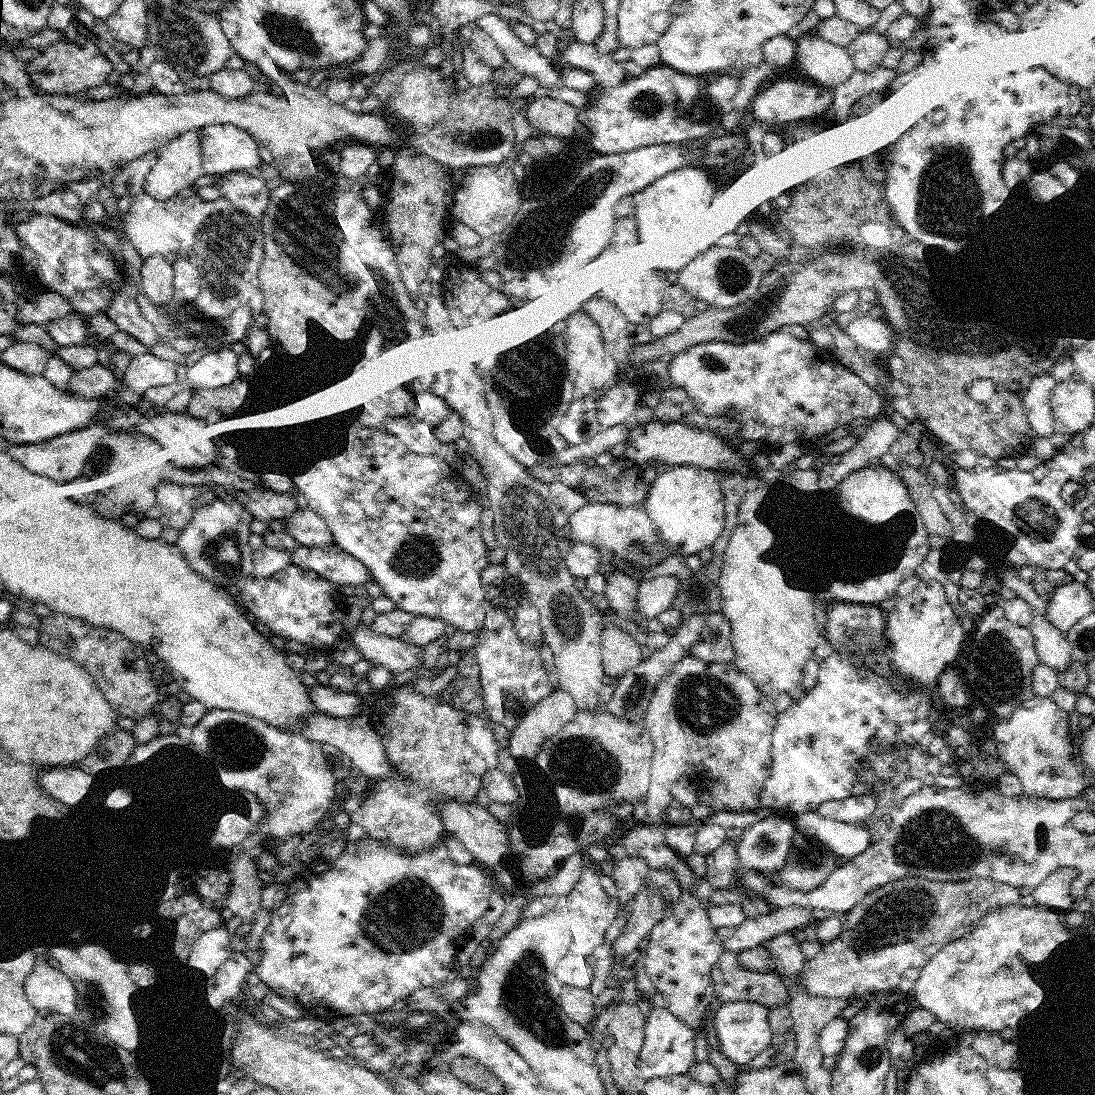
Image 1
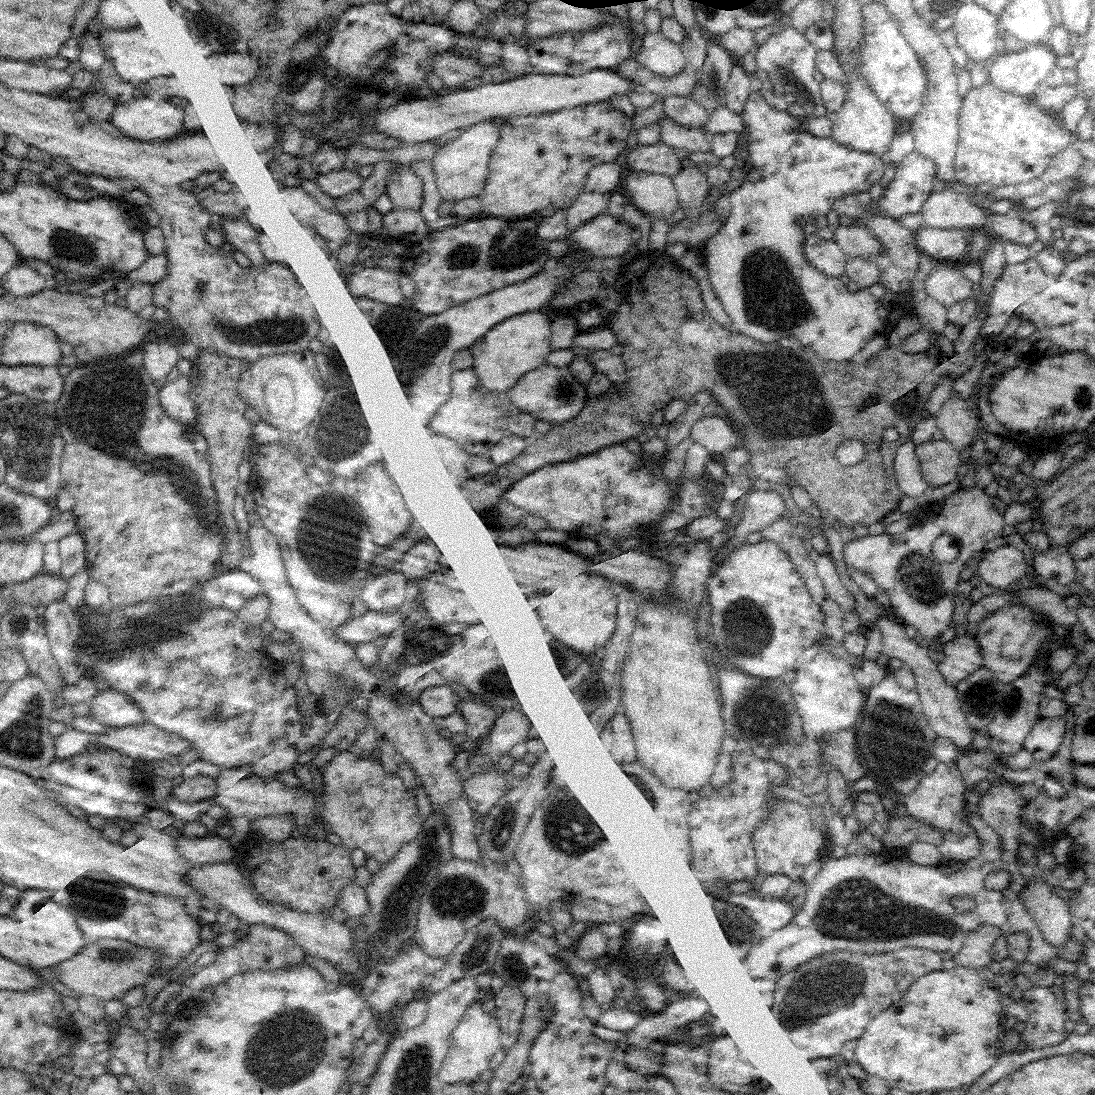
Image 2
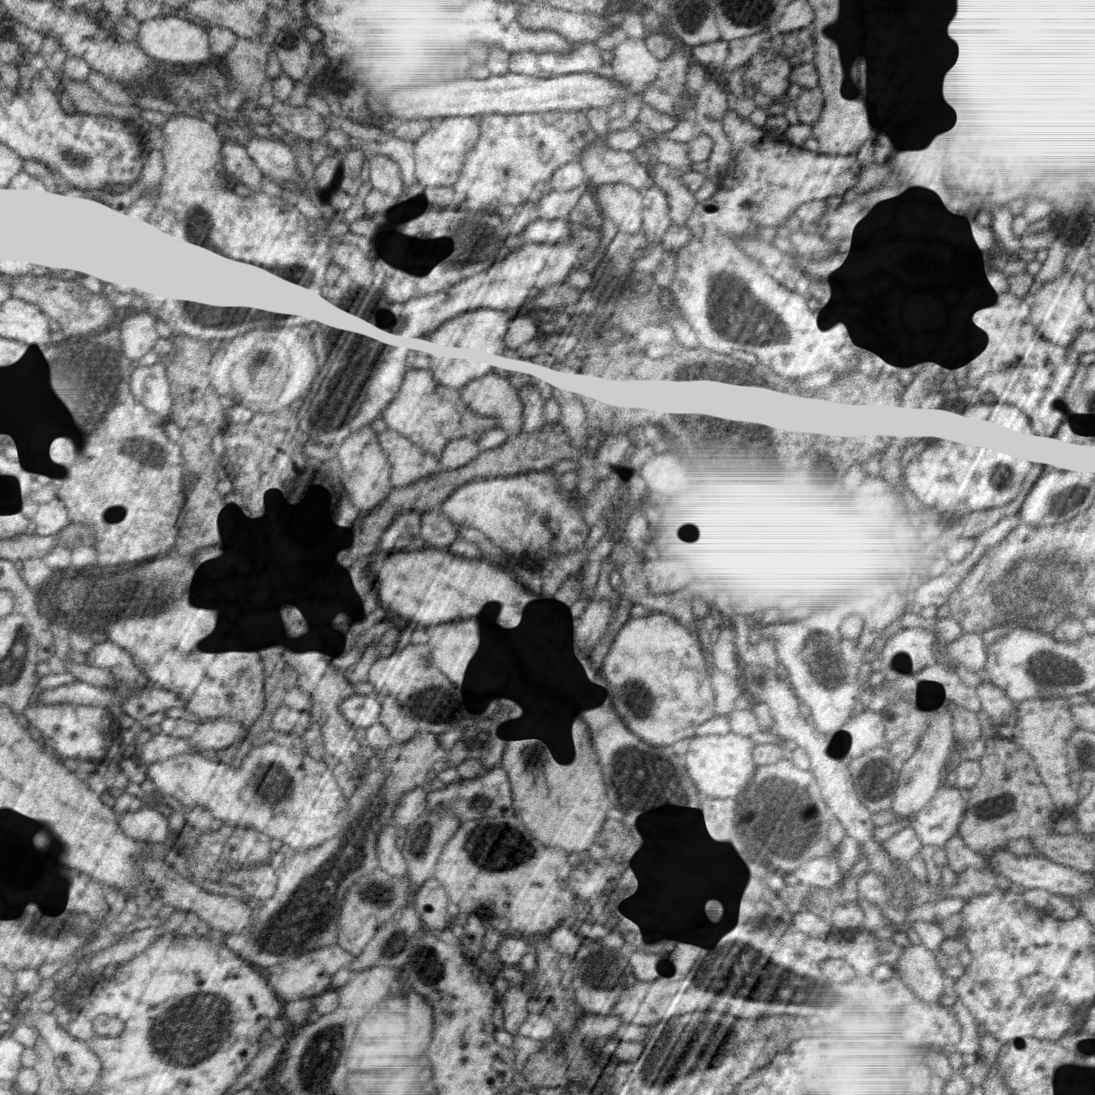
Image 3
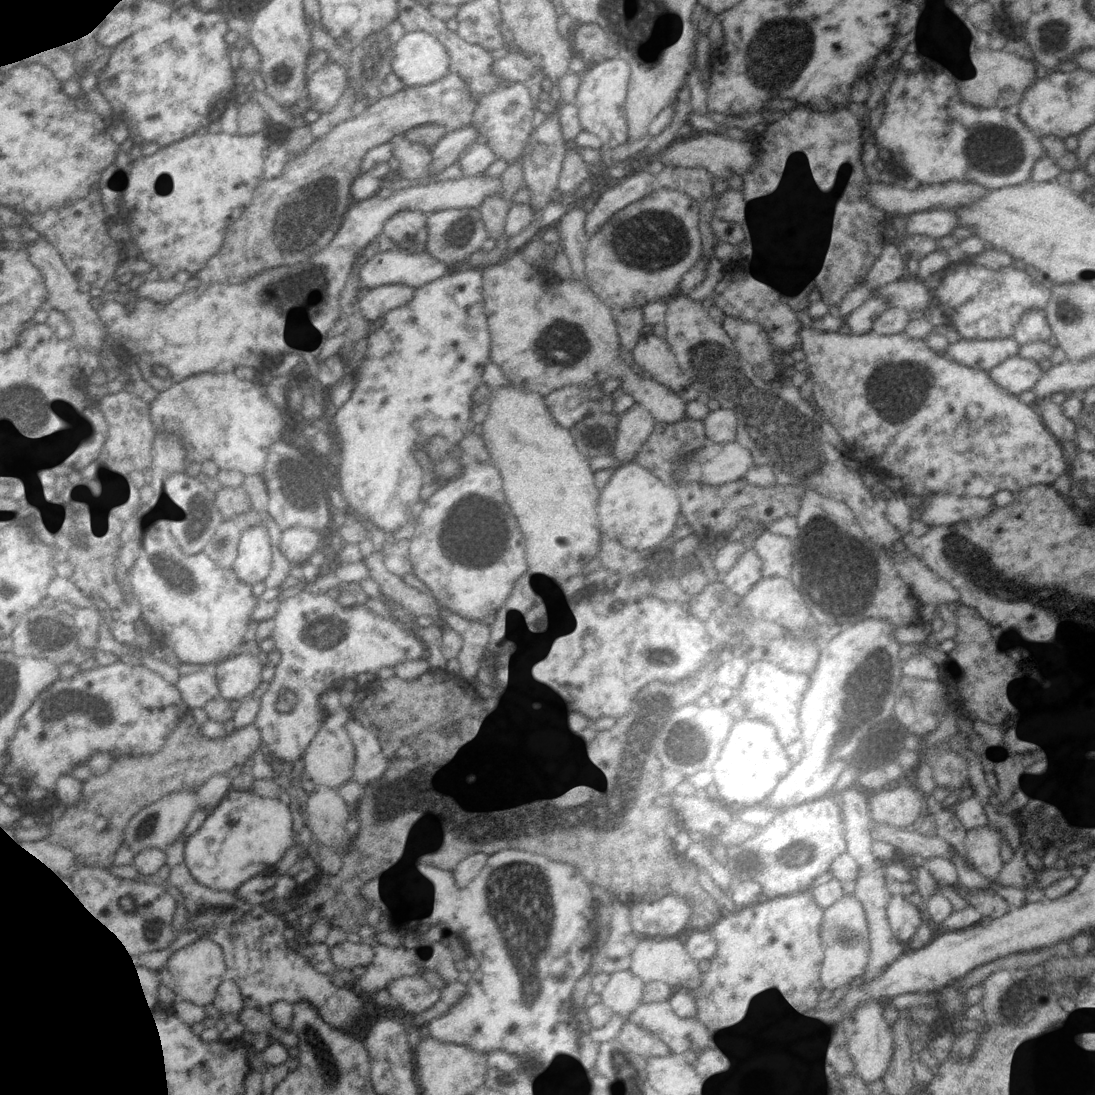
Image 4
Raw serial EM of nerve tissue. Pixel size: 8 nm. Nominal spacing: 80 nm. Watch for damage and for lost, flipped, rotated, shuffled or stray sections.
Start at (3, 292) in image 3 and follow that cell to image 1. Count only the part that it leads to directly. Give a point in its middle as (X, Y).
(181, 163)

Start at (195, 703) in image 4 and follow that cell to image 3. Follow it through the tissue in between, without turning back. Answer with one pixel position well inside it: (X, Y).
(970, 651)

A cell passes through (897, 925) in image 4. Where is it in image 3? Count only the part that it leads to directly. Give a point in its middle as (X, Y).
(386, 175)

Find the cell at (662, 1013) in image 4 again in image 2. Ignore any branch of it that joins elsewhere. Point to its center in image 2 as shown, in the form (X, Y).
(674, 135)

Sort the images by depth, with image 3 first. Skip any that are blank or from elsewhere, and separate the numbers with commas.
3, 2, 1, 4

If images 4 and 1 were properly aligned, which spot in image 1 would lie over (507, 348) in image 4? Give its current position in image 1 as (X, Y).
(756, 718)

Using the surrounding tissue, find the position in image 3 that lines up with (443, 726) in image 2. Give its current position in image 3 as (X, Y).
(368, 736)

